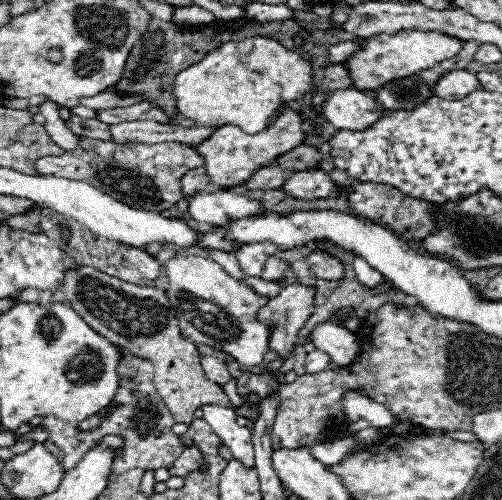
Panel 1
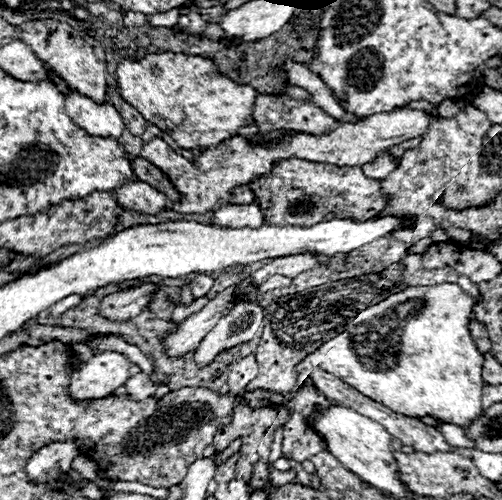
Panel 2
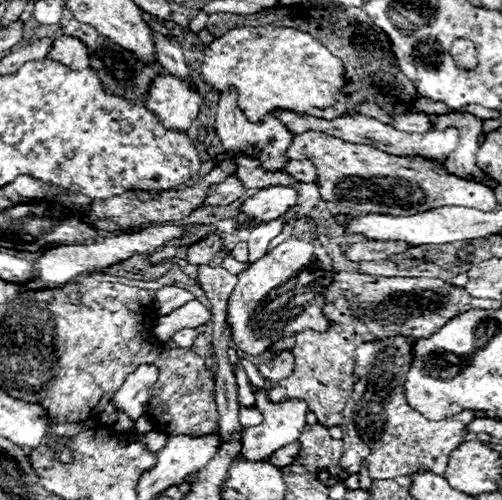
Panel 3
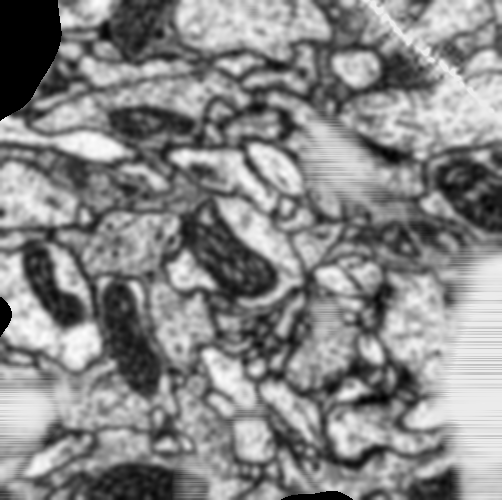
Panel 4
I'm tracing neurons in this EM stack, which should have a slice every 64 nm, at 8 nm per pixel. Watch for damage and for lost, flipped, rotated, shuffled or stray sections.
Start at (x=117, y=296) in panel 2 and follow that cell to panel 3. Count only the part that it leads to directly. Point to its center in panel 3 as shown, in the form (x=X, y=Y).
(x=201, y=254)

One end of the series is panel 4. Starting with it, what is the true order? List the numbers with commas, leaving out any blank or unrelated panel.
4, 3, 1, 2

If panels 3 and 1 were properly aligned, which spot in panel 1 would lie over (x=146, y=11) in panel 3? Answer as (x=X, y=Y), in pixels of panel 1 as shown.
(x=369, y=33)

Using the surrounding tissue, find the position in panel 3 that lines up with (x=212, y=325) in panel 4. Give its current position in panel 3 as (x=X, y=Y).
(x=290, y=374)

